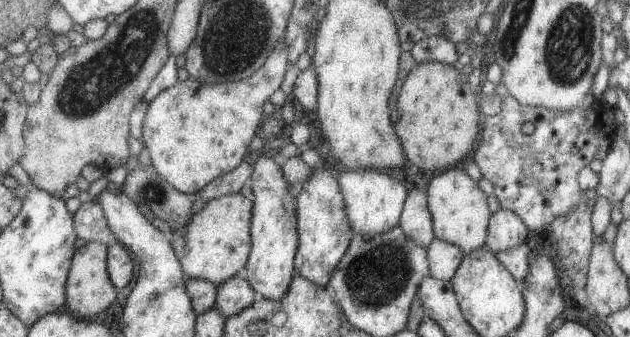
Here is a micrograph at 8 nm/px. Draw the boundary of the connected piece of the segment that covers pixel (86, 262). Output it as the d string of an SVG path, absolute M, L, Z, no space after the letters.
M91 241L77 248L66 284L66 302L70 312L82 319L95 317L115 302L118 288L115 288L108 273L108 247L105 243Z

